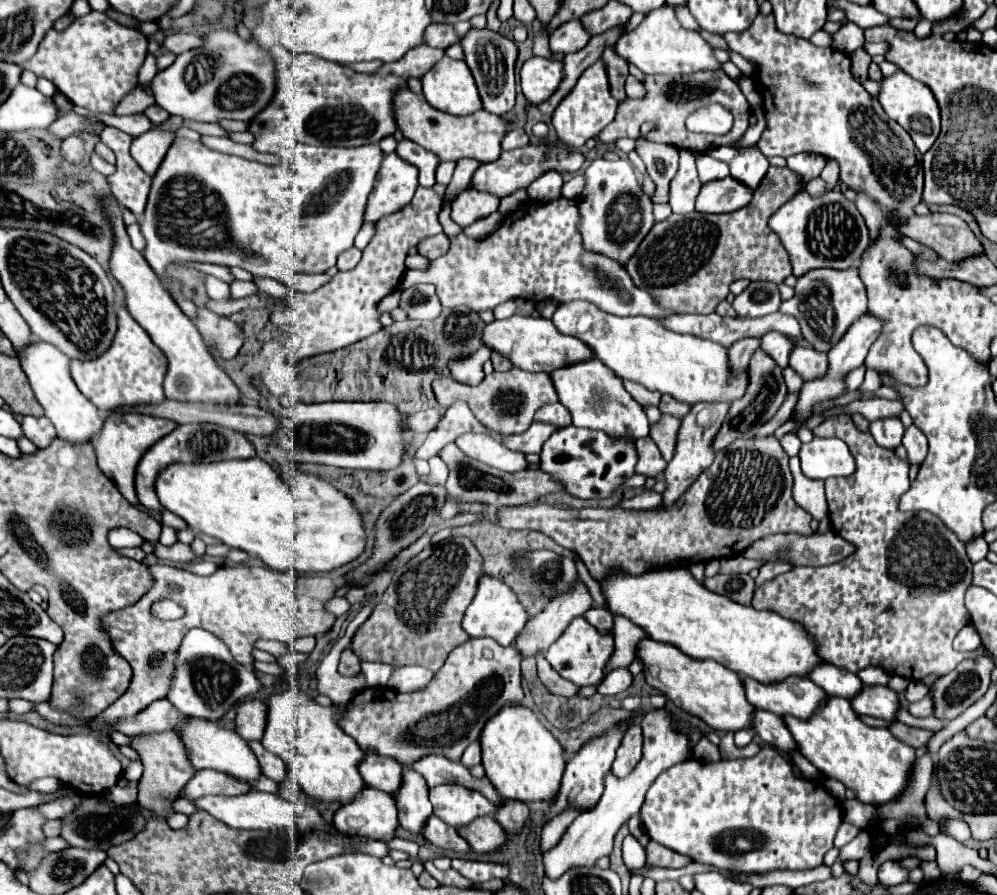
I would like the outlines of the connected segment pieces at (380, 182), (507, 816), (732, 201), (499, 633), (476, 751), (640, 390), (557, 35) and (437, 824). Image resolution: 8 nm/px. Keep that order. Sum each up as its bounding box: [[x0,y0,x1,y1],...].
[[365,152,417,224],[495,800,529,834],[697,176,753,214],[463,574,527,644],[461,742,481,766],[623,380,661,406],[549,20,591,54],[423,816,469,852]]

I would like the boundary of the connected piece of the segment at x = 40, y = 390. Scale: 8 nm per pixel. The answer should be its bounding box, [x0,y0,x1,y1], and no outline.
[19,342,105,444]

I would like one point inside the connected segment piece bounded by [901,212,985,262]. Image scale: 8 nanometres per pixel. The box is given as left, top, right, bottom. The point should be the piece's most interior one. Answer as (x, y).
(948, 235)

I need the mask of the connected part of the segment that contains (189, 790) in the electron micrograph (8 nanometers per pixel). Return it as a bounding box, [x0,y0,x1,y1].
[181,770,251,800]

